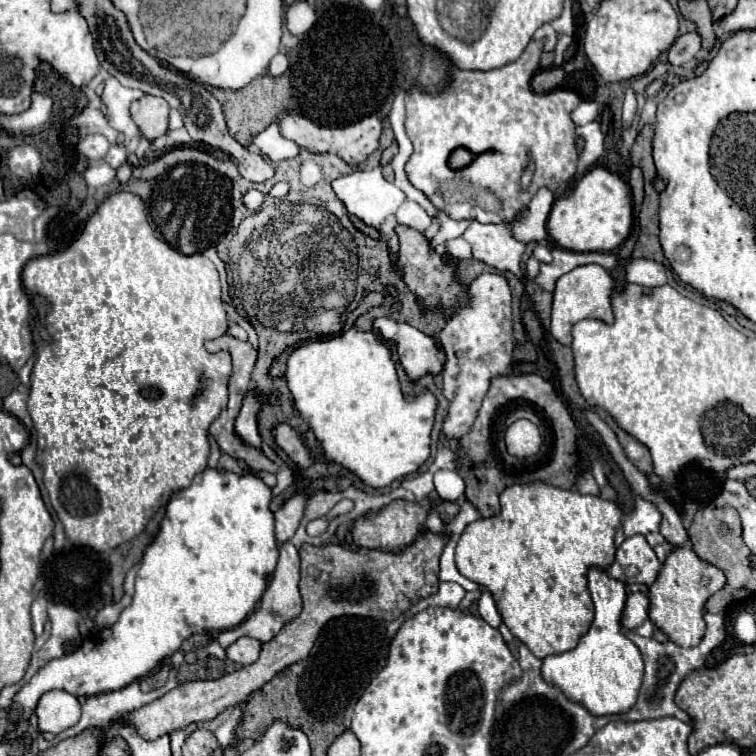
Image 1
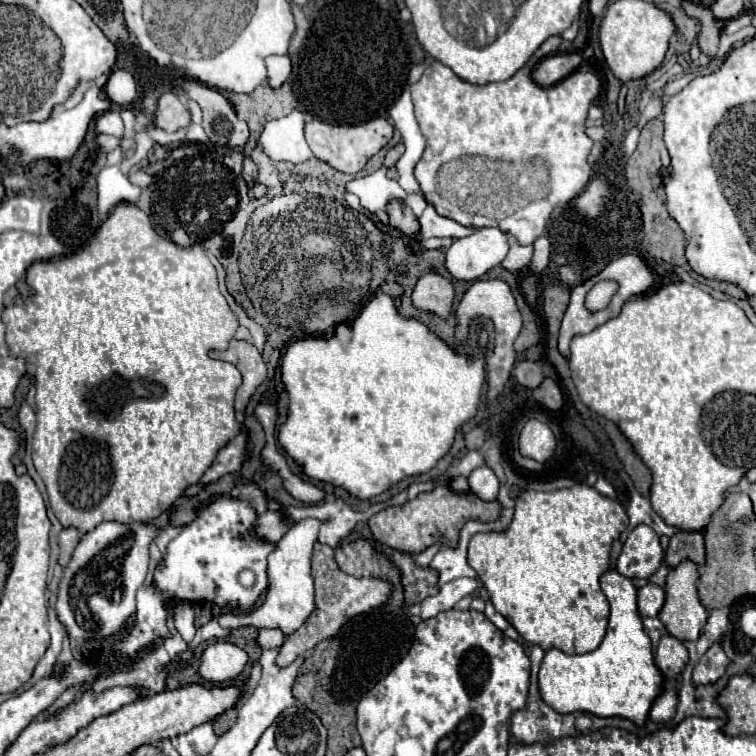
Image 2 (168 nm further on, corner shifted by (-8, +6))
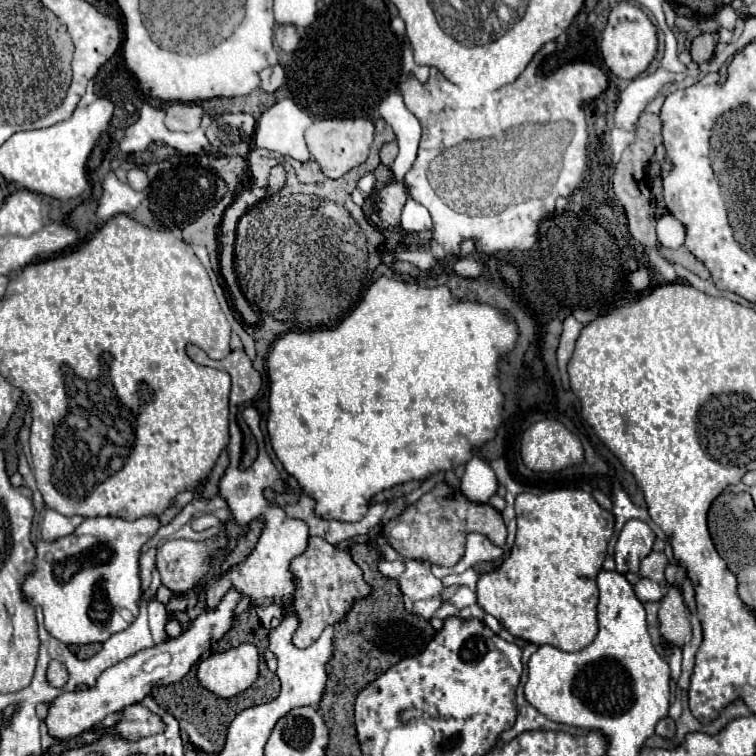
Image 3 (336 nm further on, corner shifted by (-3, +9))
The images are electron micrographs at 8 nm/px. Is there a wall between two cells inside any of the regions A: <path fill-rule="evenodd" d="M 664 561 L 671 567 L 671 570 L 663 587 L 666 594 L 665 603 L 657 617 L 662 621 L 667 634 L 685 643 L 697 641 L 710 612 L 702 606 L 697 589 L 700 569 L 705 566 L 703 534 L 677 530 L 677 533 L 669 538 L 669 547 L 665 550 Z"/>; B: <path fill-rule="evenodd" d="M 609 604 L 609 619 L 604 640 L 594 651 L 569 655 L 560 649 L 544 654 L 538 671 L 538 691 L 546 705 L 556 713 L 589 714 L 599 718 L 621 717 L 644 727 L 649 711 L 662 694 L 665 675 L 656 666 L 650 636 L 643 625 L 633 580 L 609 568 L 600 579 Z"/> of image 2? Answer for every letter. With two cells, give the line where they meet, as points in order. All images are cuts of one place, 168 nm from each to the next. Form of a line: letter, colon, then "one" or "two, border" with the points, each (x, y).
A: two, border (671, 568), (688, 558), (699, 569)
B: one

